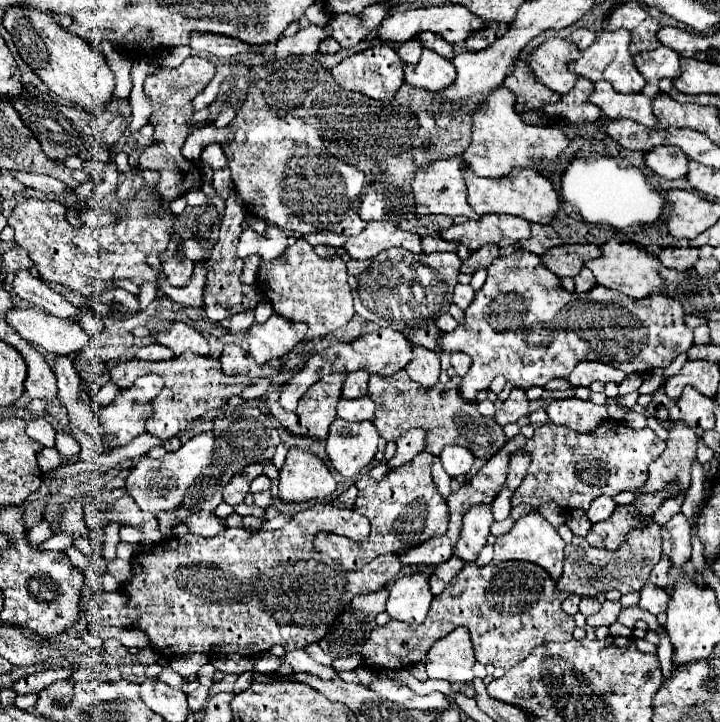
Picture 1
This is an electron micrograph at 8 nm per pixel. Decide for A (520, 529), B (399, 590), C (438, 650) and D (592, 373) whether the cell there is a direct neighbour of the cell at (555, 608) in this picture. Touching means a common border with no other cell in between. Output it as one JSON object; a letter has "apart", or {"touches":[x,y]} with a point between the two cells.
{"A":{"touches":[528,561]},"B":{"touches":[418,623]},"C":{"touches":[448,633]},"D":"apart"}

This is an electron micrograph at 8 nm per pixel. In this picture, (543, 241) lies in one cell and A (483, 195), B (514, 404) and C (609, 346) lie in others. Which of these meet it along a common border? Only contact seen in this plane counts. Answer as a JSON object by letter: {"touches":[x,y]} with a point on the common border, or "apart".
{"A":{"touches":[540,223]},"B":"apart","C":{"touches":[529,251]}}

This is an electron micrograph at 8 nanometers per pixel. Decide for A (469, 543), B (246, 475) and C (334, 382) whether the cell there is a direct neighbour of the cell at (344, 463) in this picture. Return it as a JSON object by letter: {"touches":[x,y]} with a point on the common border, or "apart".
{"A":"apart","B":"apart","C":{"touches":[329,427]}}

